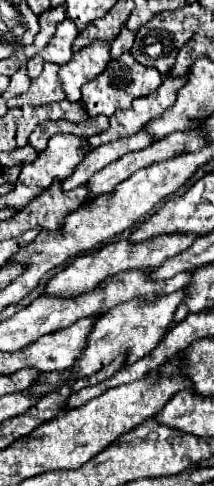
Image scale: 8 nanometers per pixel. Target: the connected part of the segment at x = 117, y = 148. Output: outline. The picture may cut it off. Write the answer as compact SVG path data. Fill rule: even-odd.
M142 129L142 131L138 131L138 135L130 135L126 139L118 139L114 143L106 143L106 145L102 145L102 147L90 151L90 153L86 153L82 163L74 169L74 173L68 179L62 181L62 191L70 191L70 189L76 189L76 187L84 185L94 173L98 173L106 165L118 161L126 153L134 153L134 151L144 149L150 143L152 143L150 135Z

